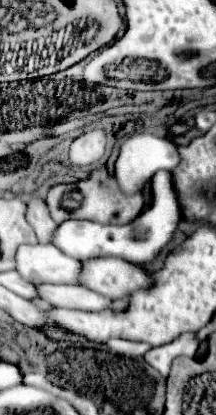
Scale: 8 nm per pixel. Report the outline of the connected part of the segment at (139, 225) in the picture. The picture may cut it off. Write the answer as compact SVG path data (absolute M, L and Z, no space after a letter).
M154 175L150 181L150 207L140 213L128 225L100 225L92 221L68 219L60 223L52 235L52 245L56 245L62 253L74 259L92 259L92 257L120 257L132 263L148 263L152 261L172 239L178 223L180 211L174 211L174 203L166 203L166 193L160 189L160 175Z

